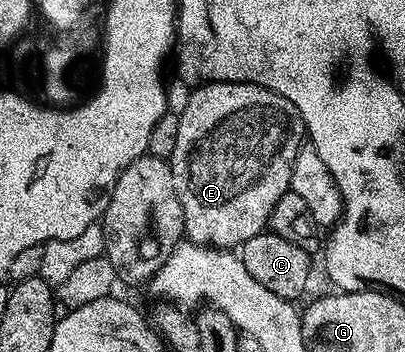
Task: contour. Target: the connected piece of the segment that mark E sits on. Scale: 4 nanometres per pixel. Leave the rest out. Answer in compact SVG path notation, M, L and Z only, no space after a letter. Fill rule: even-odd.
M208 81L192 88L190 92L183 109L178 110L177 143L173 143L173 151L169 158L169 164L173 171L173 187L177 191L177 199L181 199L183 232L186 240L193 242L194 245L210 245L217 249L231 251L236 247L242 247L249 239L253 239L253 235L264 232L268 228L271 212L277 205L277 199L281 199L281 195L285 195L290 190L293 159L297 159L299 146L304 144L305 126L295 108L284 97L260 85L244 81Z

